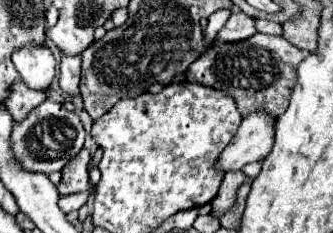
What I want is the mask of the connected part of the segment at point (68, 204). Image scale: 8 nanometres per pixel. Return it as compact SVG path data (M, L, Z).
M73 193L73 195L61 197L61 199L59 199L59 207L61 207L61 211L69 213L69 211L77 211L85 201L87 201L87 199L81 199L79 193Z

